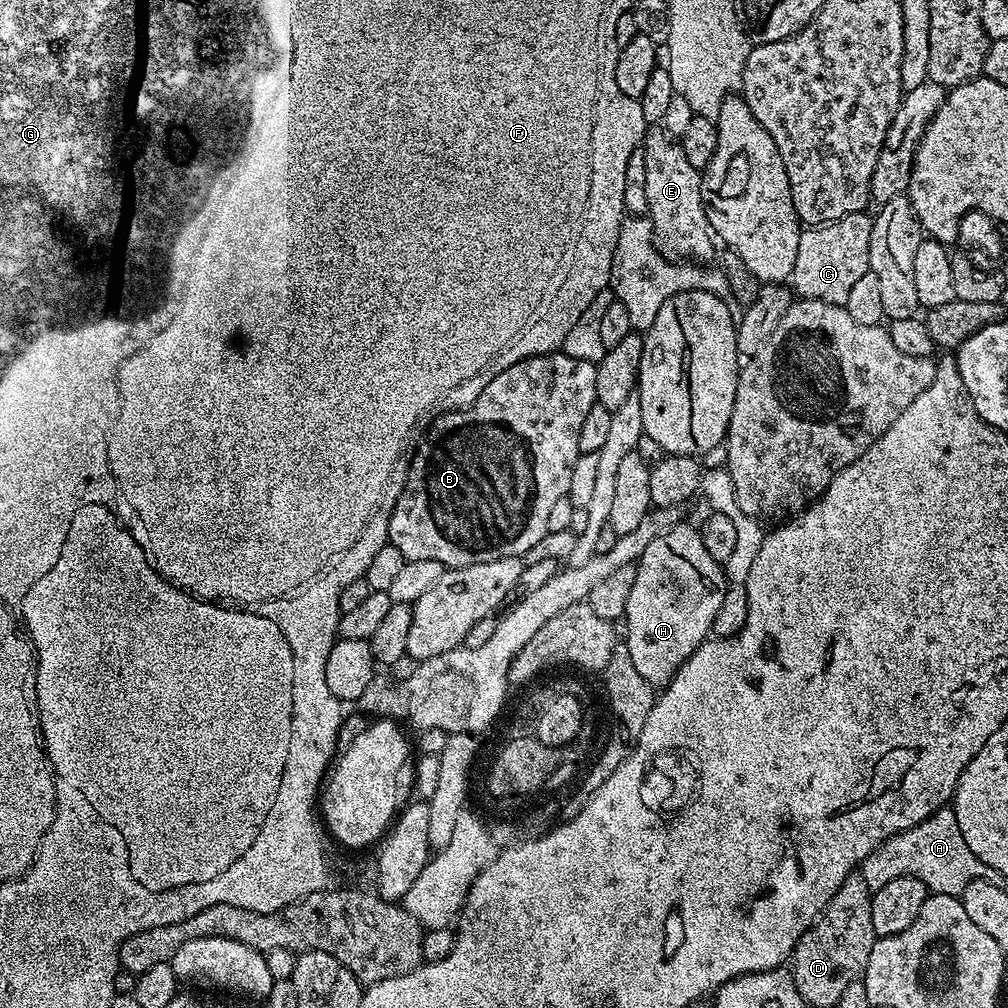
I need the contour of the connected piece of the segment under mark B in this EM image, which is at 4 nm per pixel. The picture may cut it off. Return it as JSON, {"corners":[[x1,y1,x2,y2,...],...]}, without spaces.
{"corners":[[561,350,547,352,541,356,525,356,524,359,506,366,506,370,496,375,489,375,482,394,478,394,478,398,474,398,471,404,441,412,435,417,437,420,433,422,432,429,425,434,420,449,411,457,404,489,392,508,392,517,386,526,387,543,398,546,398,550,402,550,405,561,442,562,445,569,461,568,478,562,494,562,494,558,523,557,526,550,542,542,542,538,549,532,546,521,554,502,558,502,558,498,566,496,570,490,572,467,581,453,578,446,578,430,582,430,582,421,595,404,597,404,596,364,582,361,581,358,568,357]]}

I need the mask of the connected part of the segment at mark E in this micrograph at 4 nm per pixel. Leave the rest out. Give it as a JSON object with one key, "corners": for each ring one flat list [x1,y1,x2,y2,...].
{"corners":[[660,126,653,132,643,133,642,155,645,158,645,194,646,194,646,219,652,226,652,238,656,250,665,259,675,262,704,262,712,252,713,233,708,226,708,214,702,194,700,193,701,173,686,160,679,143,667,134]]}

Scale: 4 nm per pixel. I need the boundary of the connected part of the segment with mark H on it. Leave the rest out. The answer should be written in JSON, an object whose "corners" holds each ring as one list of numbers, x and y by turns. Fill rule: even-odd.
{"corners":[[687,522,675,524,673,528,667,528,656,536,654,542,646,546,635,565,634,590,630,590,624,611,626,621,628,620,626,643,630,662,634,662,638,674,642,674,646,682,653,686,666,686,676,677,676,671,687,662,690,654,694,654,694,650,698,650,698,646,709,639,714,614,718,614,718,606,722,606,724,597,724,570,721,564,710,558,706,546,702,546,699,531,693,525,691,528]]}

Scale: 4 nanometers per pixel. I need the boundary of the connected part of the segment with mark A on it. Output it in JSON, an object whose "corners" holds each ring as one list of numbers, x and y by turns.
{"corners":[[945,806,939,808,934,814,930,814,930,818,918,822,918,826,899,832,897,836,891,836,884,843,879,844,864,860,858,875,864,879,872,893,882,890,882,886,886,886,886,882,894,878,917,876,928,887,929,893,937,896,959,897,966,890,966,886,970,886,972,880,981,879,985,872,983,862,977,858,974,850,970,850,970,846,966,846,966,838,962,838,962,830,958,830,958,818,951,807]]}

